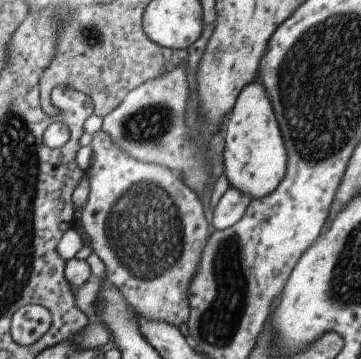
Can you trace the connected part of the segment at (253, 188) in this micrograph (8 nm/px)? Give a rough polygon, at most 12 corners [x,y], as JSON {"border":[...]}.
{"border":[[261,84],[226,124],[230,186],[265,199],[288,174],[288,148]]}

